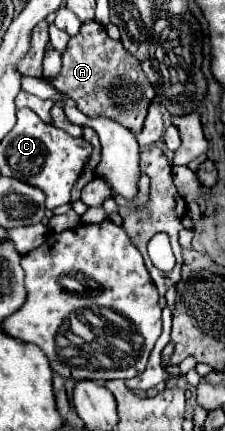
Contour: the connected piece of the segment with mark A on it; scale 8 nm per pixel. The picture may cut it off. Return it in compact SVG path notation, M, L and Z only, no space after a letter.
M86 21L86 23L82 23L80 33L78 33L76 37L70 37L70 41L68 41L68 45L66 45L66 51L62 51L62 69L60 69L60 73L58 73L54 79L50 79L50 85L52 85L56 91L60 91L60 93L68 95L70 99L74 99L76 107L78 107L86 117L110 117L110 119L114 119L114 121L122 123L124 127L132 129L134 133L138 133L138 131L142 129L142 123L144 123L146 113L148 113L148 105L150 105L150 101L154 99L154 87L150 85L150 81L148 81L148 85L146 85L146 75L144 75L144 71L142 71L142 67L140 67L138 59L136 59L136 57L132 57L132 55L122 47L122 43L120 43L120 41L110 39L110 37L108 37L108 33L106 33L106 29L104 29L104 25L100 25L98 21Z

